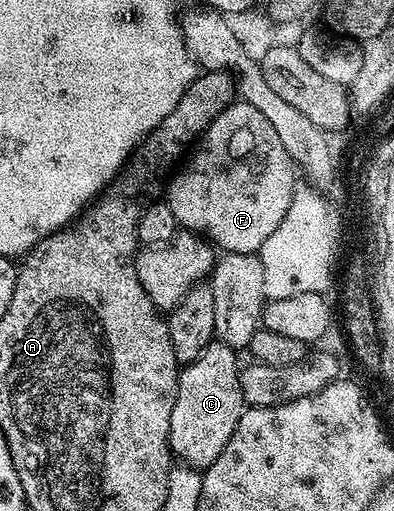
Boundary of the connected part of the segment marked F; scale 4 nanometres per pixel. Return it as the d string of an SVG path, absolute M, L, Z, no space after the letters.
M235 102L229 104L227 108L214 119L212 126L208 126L205 136L202 137L197 147L189 153L188 159L181 165L180 170L175 171L173 175L171 175L164 193L164 203L170 207L172 214L176 214L179 225L181 225L185 231L193 232L203 238L208 238L209 243L213 245L215 249L221 250L223 253L258 254L261 253L264 242L268 242L268 238L274 234L276 226L280 226L284 222L284 214L288 214L288 206L292 206L292 194L296 187L296 179L294 180L294 176L296 177L296 165L294 161L290 159L288 150L284 150L284 145L280 143L280 137L276 135L276 129L268 123L268 118L264 118L264 114L260 114L260 110L256 110L256 106Z

